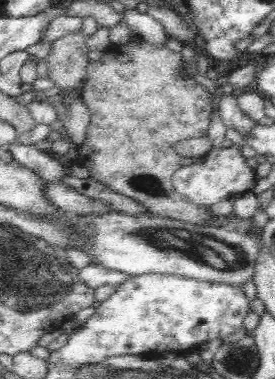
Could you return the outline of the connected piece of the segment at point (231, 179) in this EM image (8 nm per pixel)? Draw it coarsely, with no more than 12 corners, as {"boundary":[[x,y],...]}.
{"boundary":[[212,147],[171,183],[200,207],[252,191],[237,147]]}

